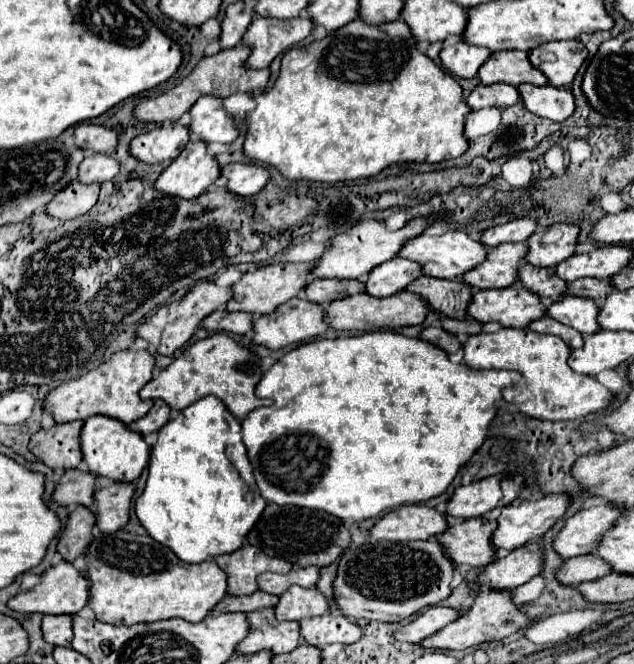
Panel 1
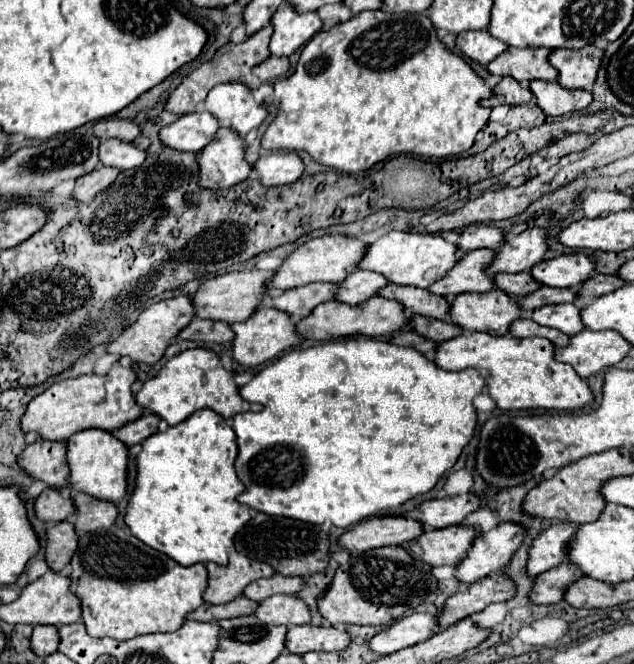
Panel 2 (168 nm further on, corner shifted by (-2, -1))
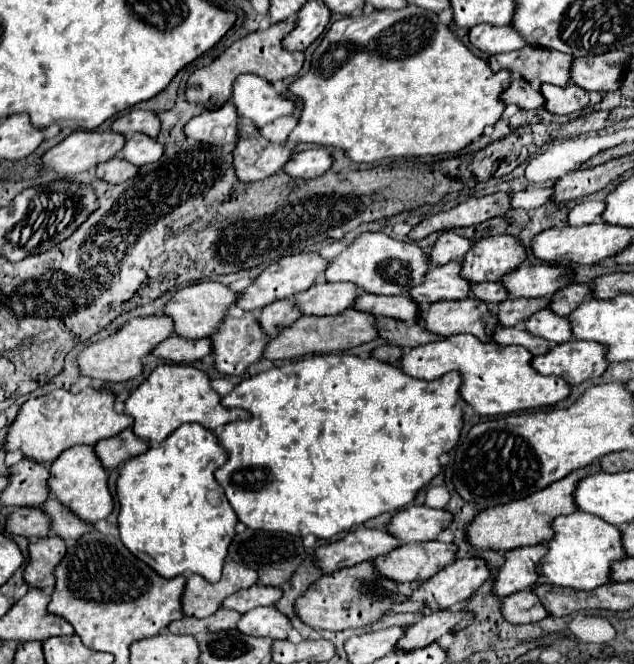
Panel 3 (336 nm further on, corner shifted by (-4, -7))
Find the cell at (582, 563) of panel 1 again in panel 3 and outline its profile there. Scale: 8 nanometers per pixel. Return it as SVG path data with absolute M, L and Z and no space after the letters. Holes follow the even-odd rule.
M533 589L505 597L501 603L501 613L511 623L535 623L549 615L543 605L539 605L539 597L535 597Z

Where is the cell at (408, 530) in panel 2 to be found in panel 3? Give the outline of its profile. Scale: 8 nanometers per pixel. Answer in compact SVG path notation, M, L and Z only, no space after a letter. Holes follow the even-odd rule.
M355 529L327 547L319 547L315 551L315 563L325 573L333 573L337 569L353 567L361 561L385 555L391 549L397 549L399 545L401 543L395 541L387 531Z

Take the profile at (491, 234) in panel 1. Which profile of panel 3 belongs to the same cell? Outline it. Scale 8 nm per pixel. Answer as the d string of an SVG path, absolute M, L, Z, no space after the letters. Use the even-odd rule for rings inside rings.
M445 231L435 247L431 249L429 257L431 257L431 263L433 265L445 265L449 261L461 261L463 259L463 253L467 253L467 249L471 249L473 241L471 239L465 239L461 235L455 235L453 231Z

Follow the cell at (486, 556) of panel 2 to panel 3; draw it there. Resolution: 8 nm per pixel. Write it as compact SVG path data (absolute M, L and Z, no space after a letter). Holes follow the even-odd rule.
M483 557L457 559L415 589L411 593L411 601L425 601L435 611L455 607L469 599L471 593L475 593L475 589L479 589L479 585L489 577L491 569Z

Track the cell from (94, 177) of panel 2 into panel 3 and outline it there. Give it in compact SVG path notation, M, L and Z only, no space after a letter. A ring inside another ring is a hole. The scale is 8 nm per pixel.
M113 157L113 159L105 161L105 163L101 163L95 171L97 171L97 179L107 181L111 185L119 185L119 183L135 177L137 167L131 165L131 163L127 163L127 161L121 161L121 159Z

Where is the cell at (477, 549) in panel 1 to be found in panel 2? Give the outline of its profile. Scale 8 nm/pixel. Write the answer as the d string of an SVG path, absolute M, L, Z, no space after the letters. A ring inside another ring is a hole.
M451 525L437 531L425 529L417 539L407 541L401 547L407 549L413 559L423 561L431 567L439 565L455 567L467 555L473 539L475 539L473 527Z

